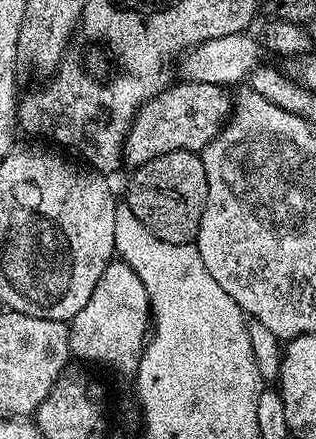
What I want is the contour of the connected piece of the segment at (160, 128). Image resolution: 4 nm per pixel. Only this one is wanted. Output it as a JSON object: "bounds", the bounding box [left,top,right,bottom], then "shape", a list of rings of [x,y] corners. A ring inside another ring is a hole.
{"bounds":[123,82,234,169],"shape":[[[173,82],[165,91],[147,99],[138,109],[124,142],[123,162],[135,169],[162,153],[201,152],[221,131],[232,114],[234,99],[219,83]],[[180,82],[180,83],[179,83]]]}

